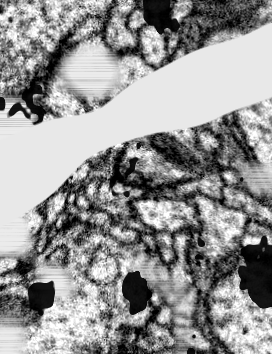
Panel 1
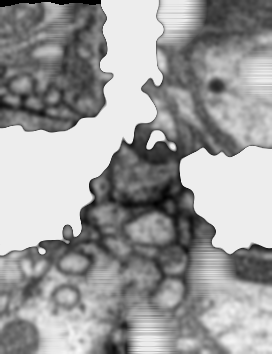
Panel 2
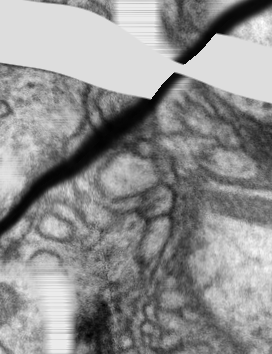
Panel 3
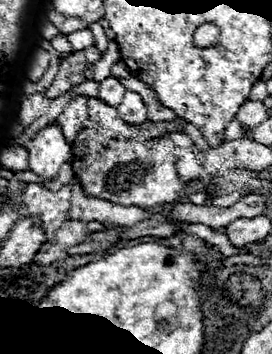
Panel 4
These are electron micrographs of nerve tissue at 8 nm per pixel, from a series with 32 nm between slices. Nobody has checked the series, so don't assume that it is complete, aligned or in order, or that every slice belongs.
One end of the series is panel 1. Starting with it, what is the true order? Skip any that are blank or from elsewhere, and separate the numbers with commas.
1, 4, 3, 2

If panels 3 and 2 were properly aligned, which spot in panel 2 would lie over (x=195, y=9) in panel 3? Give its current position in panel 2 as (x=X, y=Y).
(x=184, y=67)

